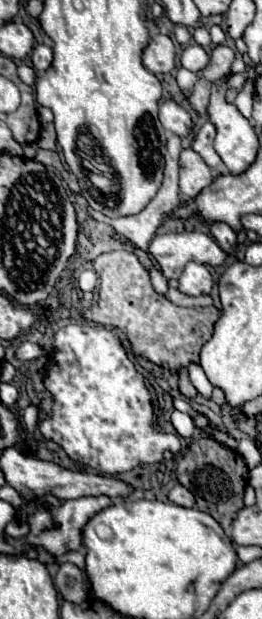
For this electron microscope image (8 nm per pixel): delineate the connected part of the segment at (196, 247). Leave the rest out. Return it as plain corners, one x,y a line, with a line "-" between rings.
167,233
149,243
151,257
161,265
165,279
179,279
189,261
203,265
223,265
227,253
205,233

